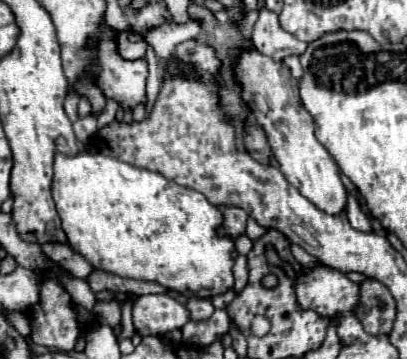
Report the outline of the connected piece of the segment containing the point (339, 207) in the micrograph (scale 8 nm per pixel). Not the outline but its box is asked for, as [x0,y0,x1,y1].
[233,48,347,214]

